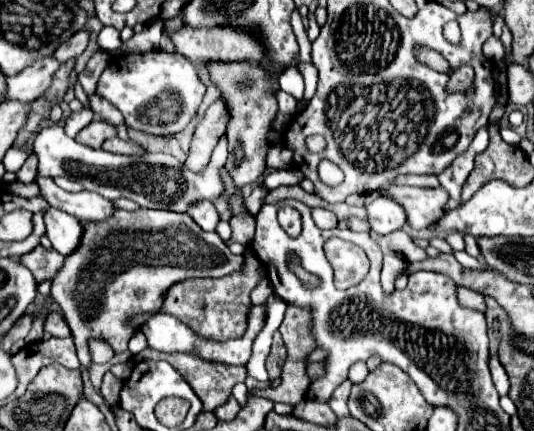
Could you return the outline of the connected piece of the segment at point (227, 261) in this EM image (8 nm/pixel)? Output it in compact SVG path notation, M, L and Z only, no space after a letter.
M138 208L134 212L116 210L110 218L98 222L82 222L82 238L78 248L66 256L64 266L52 278L50 296L62 308L64 318L72 330L72 338L78 350L78 360L88 368L90 338L104 338L114 352L128 350L128 340L136 328L128 326L128 318L142 312L156 312L162 306L162 296L168 286L184 278L220 278L240 272L244 268L244 256L230 252L228 244L216 232L204 232L186 212L172 210L148 210Z

